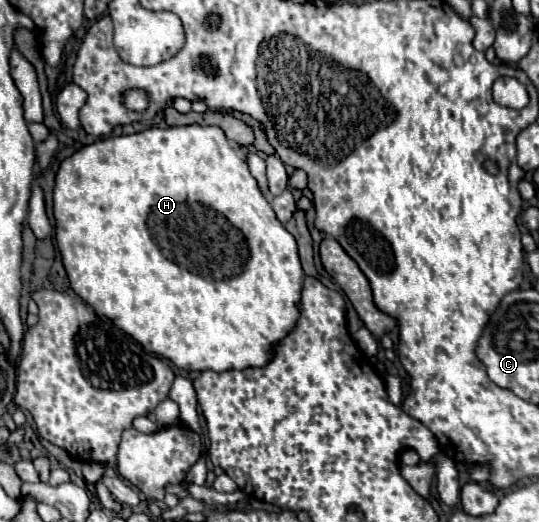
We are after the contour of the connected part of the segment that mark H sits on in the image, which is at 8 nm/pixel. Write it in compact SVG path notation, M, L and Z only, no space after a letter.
M174 126L174 128L148 128L130 136L116 136L84 146L60 164L54 186L54 216L56 216L56 242L62 254L66 274L72 290L94 308L96 314L110 318L120 330L138 340L144 350L168 358L182 370L246 370L264 368L274 358L274 348L298 320L298 302L302 294L304 270L298 258L298 246L294 236L278 222L266 196L260 192L256 178L250 174L248 164L232 148L228 138L218 126Z

